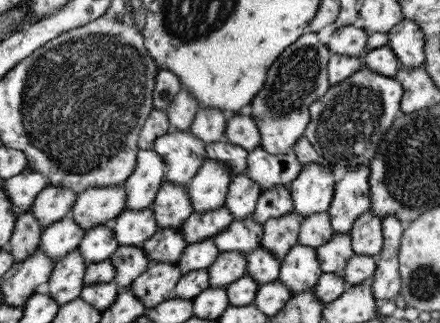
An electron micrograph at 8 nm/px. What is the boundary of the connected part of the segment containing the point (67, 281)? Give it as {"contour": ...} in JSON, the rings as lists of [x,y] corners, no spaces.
{"contour":[[[77,249],[71,250],[53,263],[48,277],[48,296],[60,306],[79,297],[86,264]]]}

